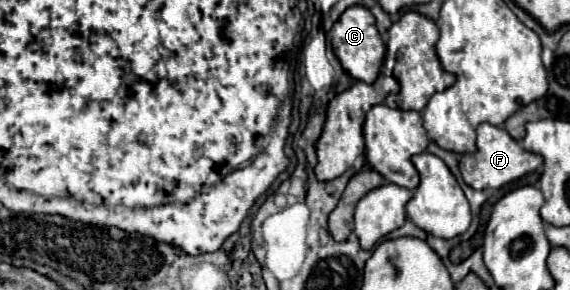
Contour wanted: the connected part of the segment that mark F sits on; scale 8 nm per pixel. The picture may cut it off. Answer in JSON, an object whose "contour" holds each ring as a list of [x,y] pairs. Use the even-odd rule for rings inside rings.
{"contour":[[[481,123],[477,127],[477,151],[463,155],[459,161],[459,169],[461,169],[463,181],[469,187],[473,187],[473,189],[499,189],[511,181],[523,177],[525,173],[535,171],[541,163],[543,163],[543,159],[539,155],[525,151],[521,147],[521,143],[515,141],[505,129],[489,125],[489,123]]]}

